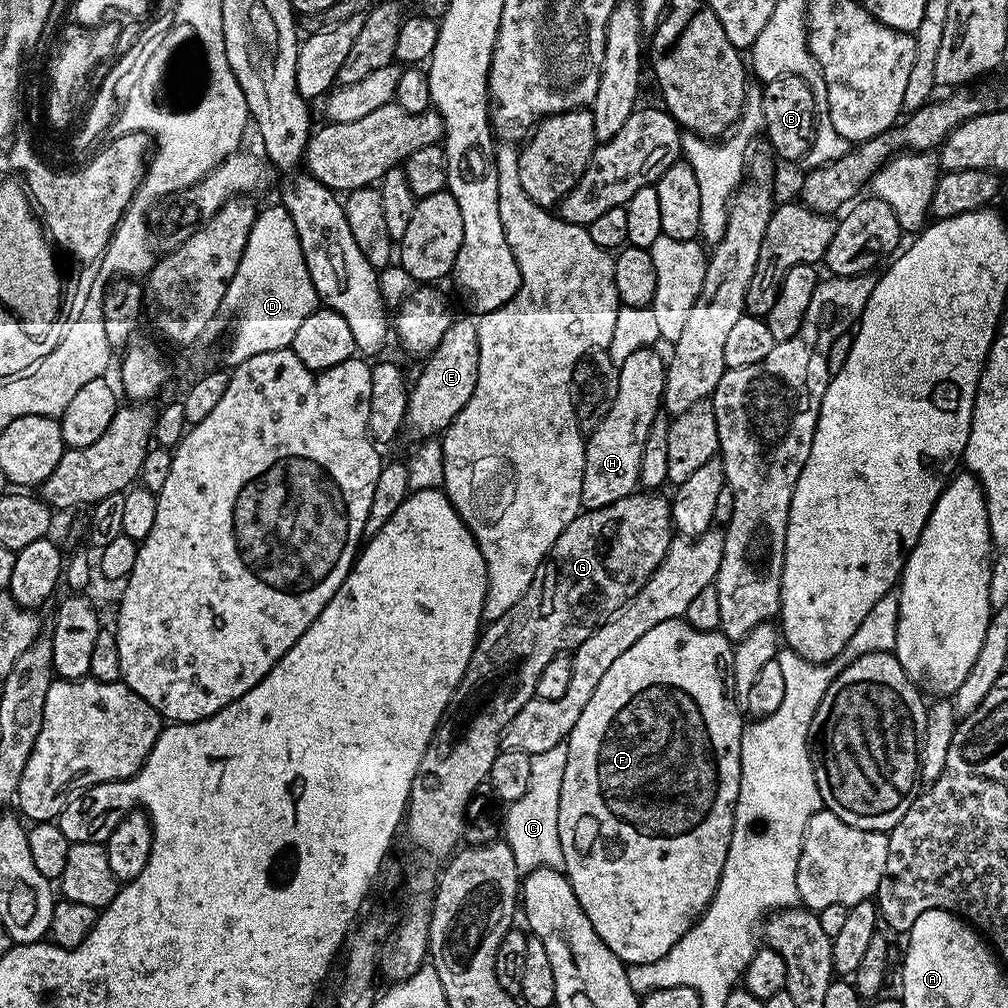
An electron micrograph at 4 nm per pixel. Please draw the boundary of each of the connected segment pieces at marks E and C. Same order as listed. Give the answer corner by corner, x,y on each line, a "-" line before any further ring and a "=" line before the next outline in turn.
453,319
450,330
442,334
442,342
423,361
420,377
411,381
406,428
416,438
436,438
447,432
462,406
470,402
470,394
474,394
478,382
478,330
475,319
464,319
468,320
=
567,743
550,746
550,750
542,750
542,754
534,754
530,762
530,782
526,794
517,801
509,803
504,820
502,816
502,836
513,851
514,861
520,874
527,874
539,868
563,869
564,855
562,842
558,838
558,798
562,798
562,774
566,774
566,758
568,757

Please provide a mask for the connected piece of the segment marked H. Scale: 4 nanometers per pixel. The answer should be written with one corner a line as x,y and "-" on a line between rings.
655,347
643,348
637,350
635,354
630,354
630,358
626,358
626,362
619,365
620,381
618,382
618,398
614,398
614,406
610,406
610,414
606,414
606,418
602,418
602,422
595,428
586,440
586,447
584,449
584,473
582,474
582,505
585,509
601,508
602,506
610,506
614,502
618,502
618,498
632,495
634,489
637,487
639,478
639,463
642,462
643,443
646,442
646,436
650,432
651,422
656,417
656,413
661,411
662,401
664,398
664,374
666,371
665,357
660,357
656,353

